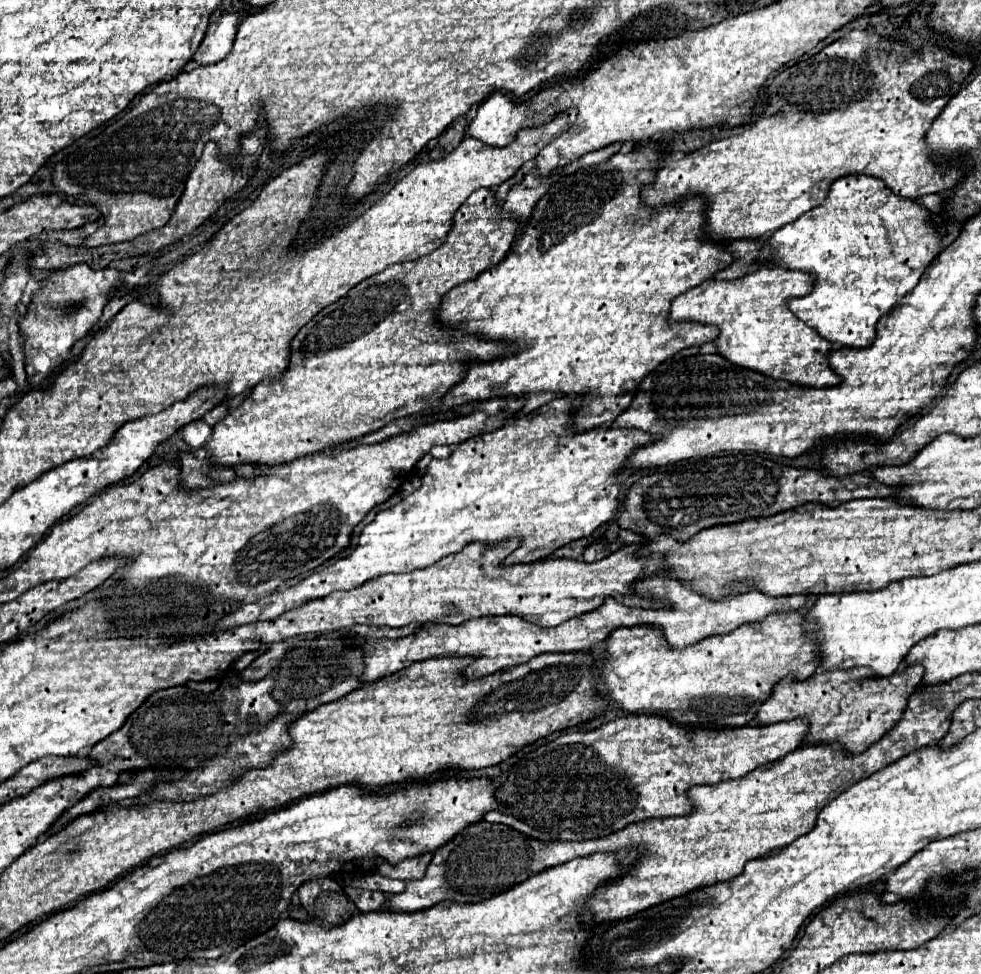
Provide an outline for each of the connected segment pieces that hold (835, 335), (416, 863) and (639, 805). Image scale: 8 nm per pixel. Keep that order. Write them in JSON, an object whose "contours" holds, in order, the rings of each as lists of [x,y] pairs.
{"contours":[[[[850,174],[838,178],[828,192],[822,206],[812,208],[798,220],[776,230],[760,252],[760,260],[768,260],[774,254],[772,264],[786,266],[790,270],[802,270],[814,276],[814,290],[804,296],[790,300],[790,310],[806,324],[816,328],[820,336],[834,344],[866,348],[876,338],[876,322],[894,308],[920,280],[924,268],[938,256],[942,236],[934,232],[930,224],[930,212],[916,200],[896,196],[890,188],[872,176]]],[[[422,854],[416,858],[406,858],[402,862],[398,862],[396,866],[380,862],[378,864],[378,872],[386,878],[398,878],[398,880],[414,880],[414,878],[422,878],[426,872],[426,866],[430,864],[432,854]]],[[[624,716],[618,718],[614,722],[608,722],[596,730],[590,732],[564,732],[558,738],[554,738],[548,744],[538,746],[536,750],[532,750],[530,754],[526,754],[508,774],[506,782],[498,788],[496,796],[498,800],[502,800],[504,804],[504,812],[526,822],[530,828],[536,828],[540,832],[548,832],[558,840],[590,840],[590,838],[602,838],[602,836],[610,836],[610,832],[618,832],[622,830],[626,824],[632,822],[640,822],[640,820],[648,820],[648,818],[668,818],[668,816],[684,816],[692,812],[692,804],[688,798],[688,788],[692,786],[700,786],[700,784],[718,784],[722,780],[730,780],[730,778],[742,778],[748,772],[752,772],[754,768],[774,762],[786,754],[790,754],[792,750],[796,750],[806,738],[806,720],[788,720],[788,722],[778,722],[778,724],[768,724],[768,726],[742,726],[742,728],[682,728],[680,724],[674,724],[672,720],[664,720],[662,716]]]]}

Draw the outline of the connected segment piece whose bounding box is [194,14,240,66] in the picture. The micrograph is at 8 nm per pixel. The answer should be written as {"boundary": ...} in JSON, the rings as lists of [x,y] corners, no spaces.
{"boundary":[[[224,14],[218,24],[210,24],[200,48],[194,54],[194,62],[204,66],[222,60],[232,50],[238,20],[240,20],[238,14]]]}

